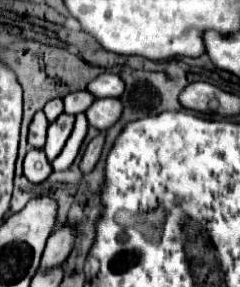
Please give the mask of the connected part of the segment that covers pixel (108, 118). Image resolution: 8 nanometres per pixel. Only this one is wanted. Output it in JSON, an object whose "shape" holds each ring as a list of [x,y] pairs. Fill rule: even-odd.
{"shape":[[[114,97],[96,99],[94,105],[86,111],[90,125],[96,127],[98,131],[110,129],[120,119],[120,115],[122,115],[122,103],[120,99],[114,99]]]}

